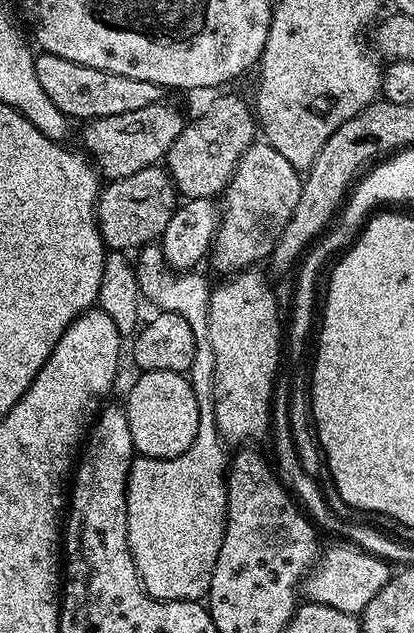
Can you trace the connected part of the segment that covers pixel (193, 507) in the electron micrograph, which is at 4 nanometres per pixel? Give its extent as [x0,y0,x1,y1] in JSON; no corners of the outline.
[127,245,229,600]

